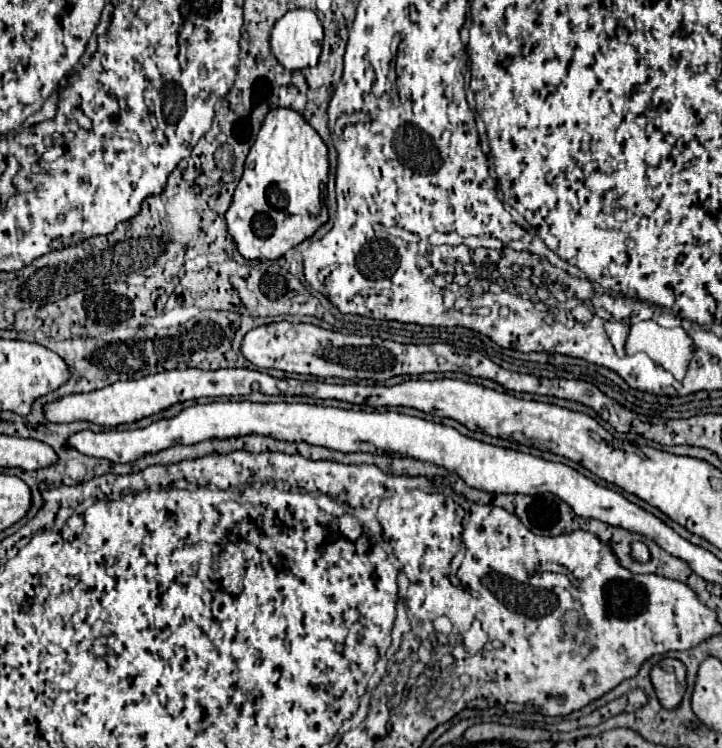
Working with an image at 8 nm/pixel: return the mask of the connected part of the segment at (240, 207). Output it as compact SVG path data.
M274 108L268 112L254 146L244 164L244 174L236 186L234 200L226 212L228 232L236 242L238 252L248 260L276 260L292 246L310 238L328 220L324 204L324 186L328 182L328 148L320 134L292 108Z

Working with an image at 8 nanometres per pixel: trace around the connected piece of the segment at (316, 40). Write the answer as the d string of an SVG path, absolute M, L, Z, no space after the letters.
M290 10L274 24L270 46L286 70L316 66L322 48L322 22L314 10Z

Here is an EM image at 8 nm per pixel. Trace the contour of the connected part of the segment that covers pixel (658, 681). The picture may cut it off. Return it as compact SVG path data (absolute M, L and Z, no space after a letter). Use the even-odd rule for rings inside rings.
M662 658L652 666L652 686L664 708L676 708L686 692L686 666L676 658Z

